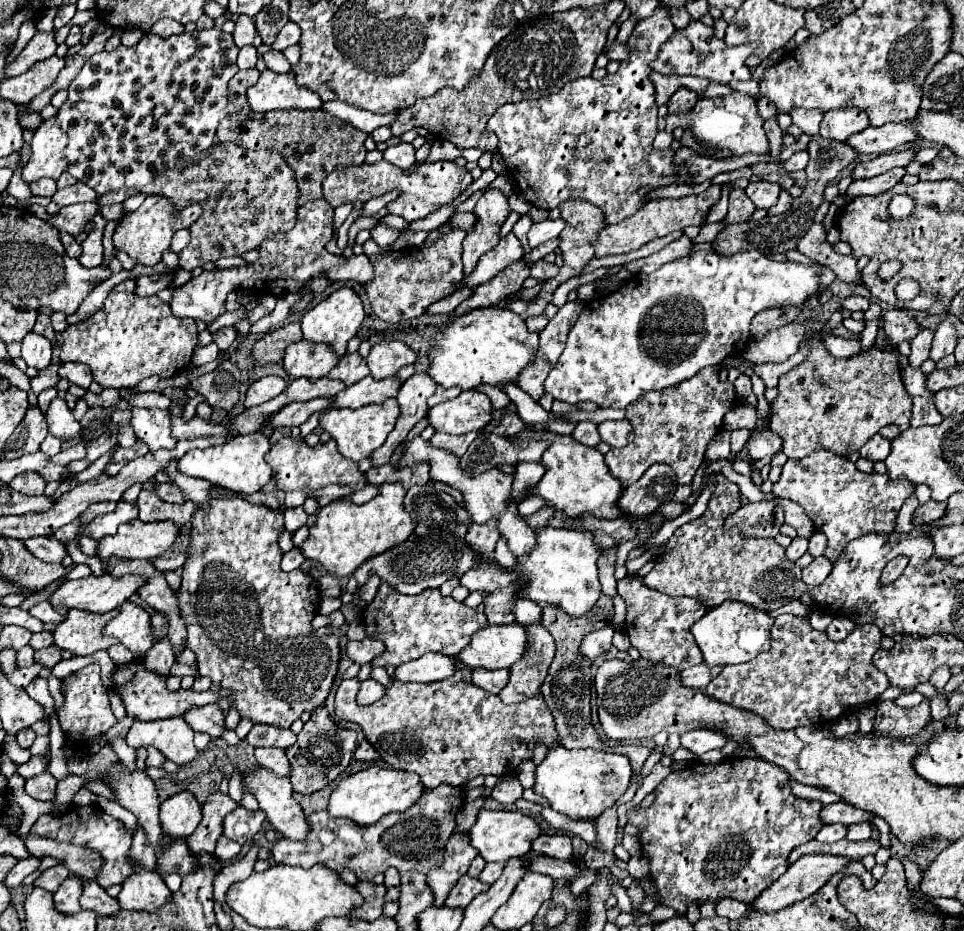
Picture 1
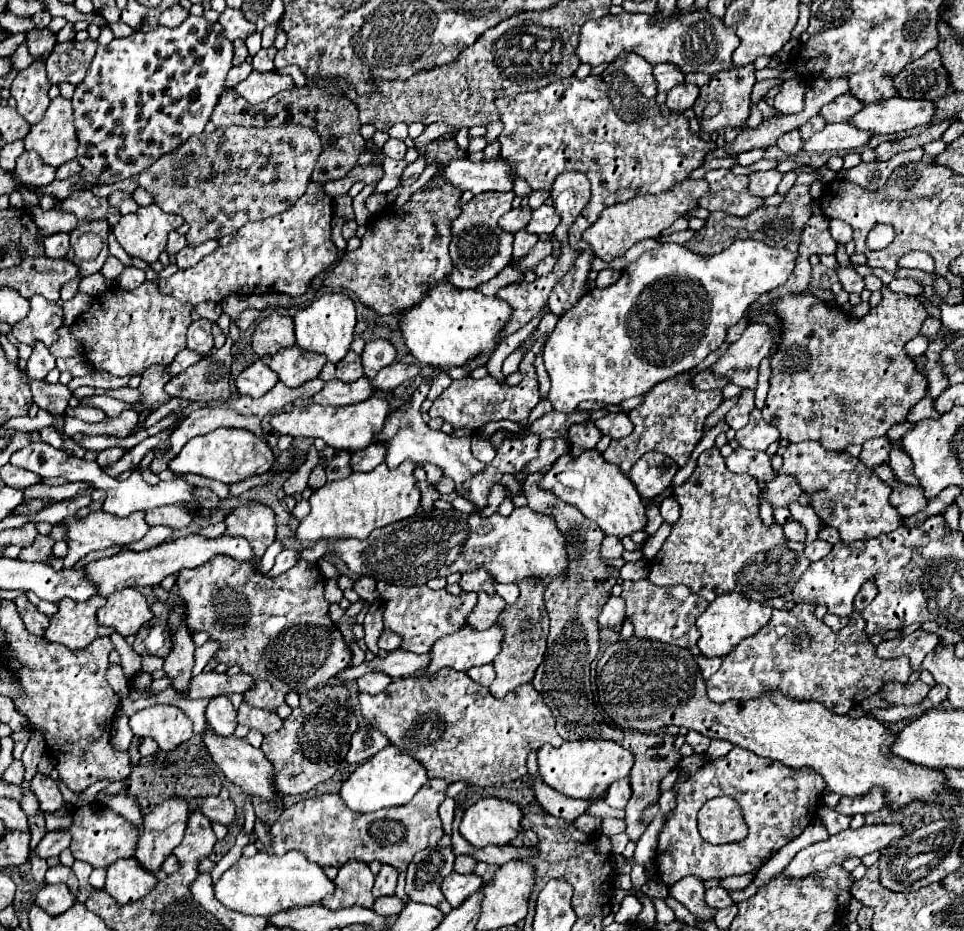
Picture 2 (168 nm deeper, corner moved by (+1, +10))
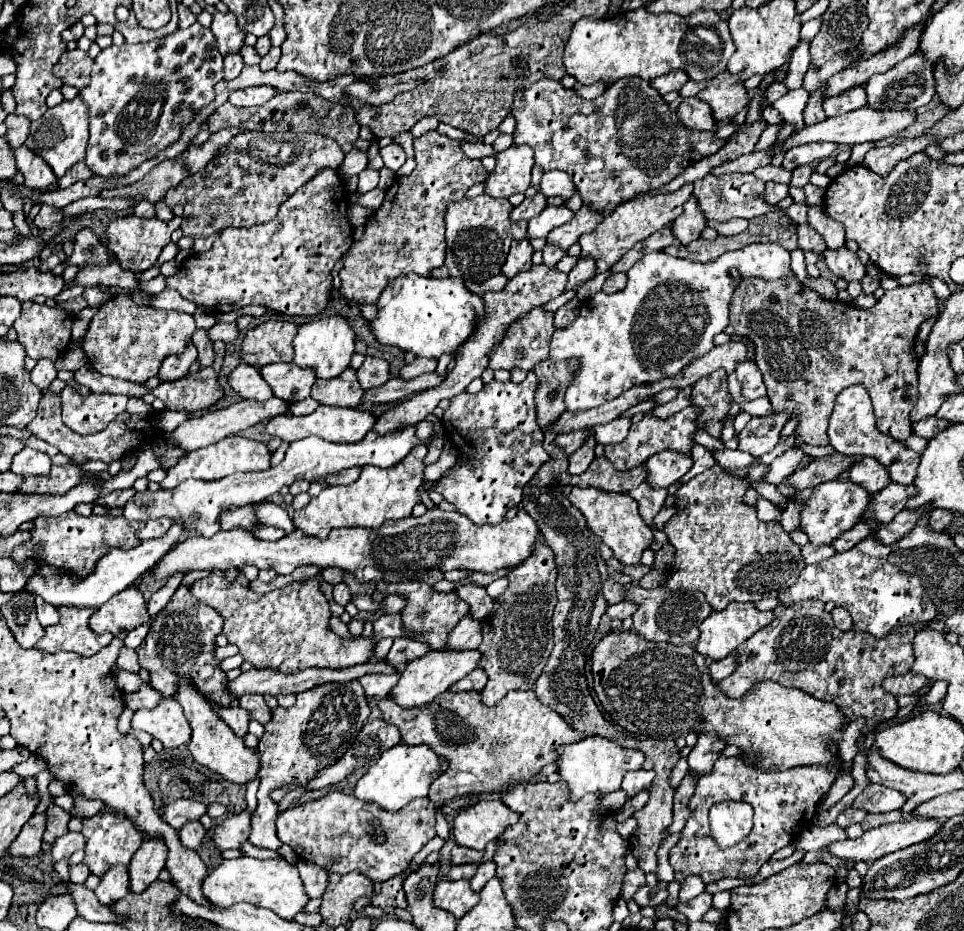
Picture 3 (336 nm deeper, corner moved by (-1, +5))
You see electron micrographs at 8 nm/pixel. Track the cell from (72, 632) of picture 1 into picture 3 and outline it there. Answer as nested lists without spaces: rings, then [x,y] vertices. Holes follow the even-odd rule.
[[[58,606],[60,622],[44,628],[44,636],[36,642],[36,648],[42,652],[76,652],[80,656],[94,656],[104,646],[110,644],[110,634],[94,634],[88,626],[88,618],[94,608],[74,608],[74,606]]]

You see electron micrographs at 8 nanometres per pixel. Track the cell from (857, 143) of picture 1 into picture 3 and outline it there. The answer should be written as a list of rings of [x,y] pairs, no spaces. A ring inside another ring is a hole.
[[[812,142],[812,144],[806,144],[806,146],[798,146],[798,148],[788,150],[788,152],[784,154],[782,168],[792,172],[792,170],[796,170],[798,166],[824,160],[824,158],[830,156],[834,150],[836,150],[836,144],[832,144],[832,142],[816,142],[816,144]]]

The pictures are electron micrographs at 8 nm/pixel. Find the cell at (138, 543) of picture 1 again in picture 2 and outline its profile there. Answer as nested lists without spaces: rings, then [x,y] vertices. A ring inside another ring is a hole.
[[[92,511],[88,513],[88,517],[84,519],[76,519],[76,517],[68,517],[66,519],[68,525],[68,533],[66,533],[66,541],[70,545],[68,555],[64,557],[64,567],[70,569],[78,559],[82,559],[84,555],[88,555],[90,551],[98,551],[98,549],[108,549],[108,547],[116,547],[116,545],[130,545],[134,541],[140,541],[152,527],[144,521],[144,513],[142,511],[134,511],[128,519],[116,517],[112,513],[104,513],[104,511]]]

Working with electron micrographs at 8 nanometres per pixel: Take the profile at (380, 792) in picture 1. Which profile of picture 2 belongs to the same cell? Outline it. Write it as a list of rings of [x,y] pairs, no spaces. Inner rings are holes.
[[[388,745],[386,749],[382,749],[380,753],[376,753],[374,757],[370,757],[368,761],[364,761],[356,767],[356,771],[342,783],[340,797],[352,811],[372,813],[372,811],[378,811],[384,807],[406,805],[420,791],[420,787],[426,781],[428,781],[426,771],[416,759],[412,759],[406,753],[400,753],[400,749]]]

